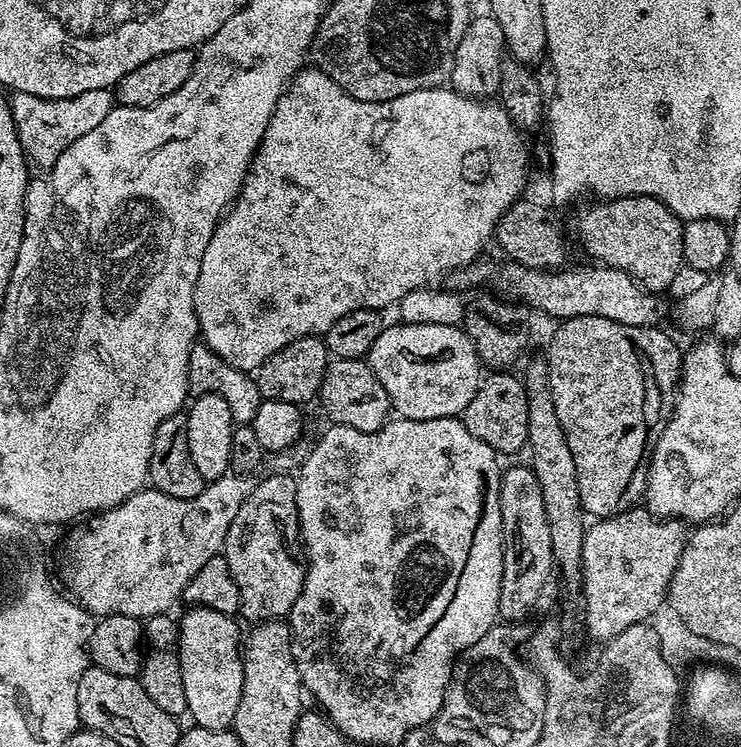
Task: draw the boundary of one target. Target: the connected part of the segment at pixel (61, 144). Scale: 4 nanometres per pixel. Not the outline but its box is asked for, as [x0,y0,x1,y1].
[8,88,114,172]

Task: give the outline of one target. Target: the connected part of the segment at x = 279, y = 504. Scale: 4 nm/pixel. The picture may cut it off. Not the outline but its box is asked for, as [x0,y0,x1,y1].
[222,474,308,622]

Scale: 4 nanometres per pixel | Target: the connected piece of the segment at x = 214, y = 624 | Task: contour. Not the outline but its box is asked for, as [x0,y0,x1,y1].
[178,606,244,731]

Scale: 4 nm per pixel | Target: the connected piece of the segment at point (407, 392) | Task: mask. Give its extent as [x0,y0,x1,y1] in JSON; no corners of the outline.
[366,323,482,420]

